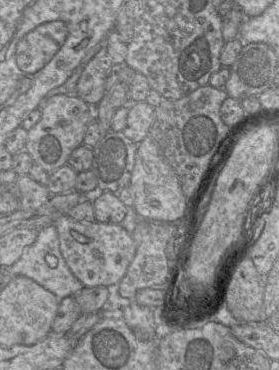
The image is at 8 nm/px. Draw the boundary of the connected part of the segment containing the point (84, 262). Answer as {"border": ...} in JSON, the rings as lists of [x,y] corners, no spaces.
{"border":[[[63,215],[53,225],[57,229],[60,252],[66,264],[85,287],[117,285],[124,277],[135,256],[136,244],[121,224],[80,222]]]}

